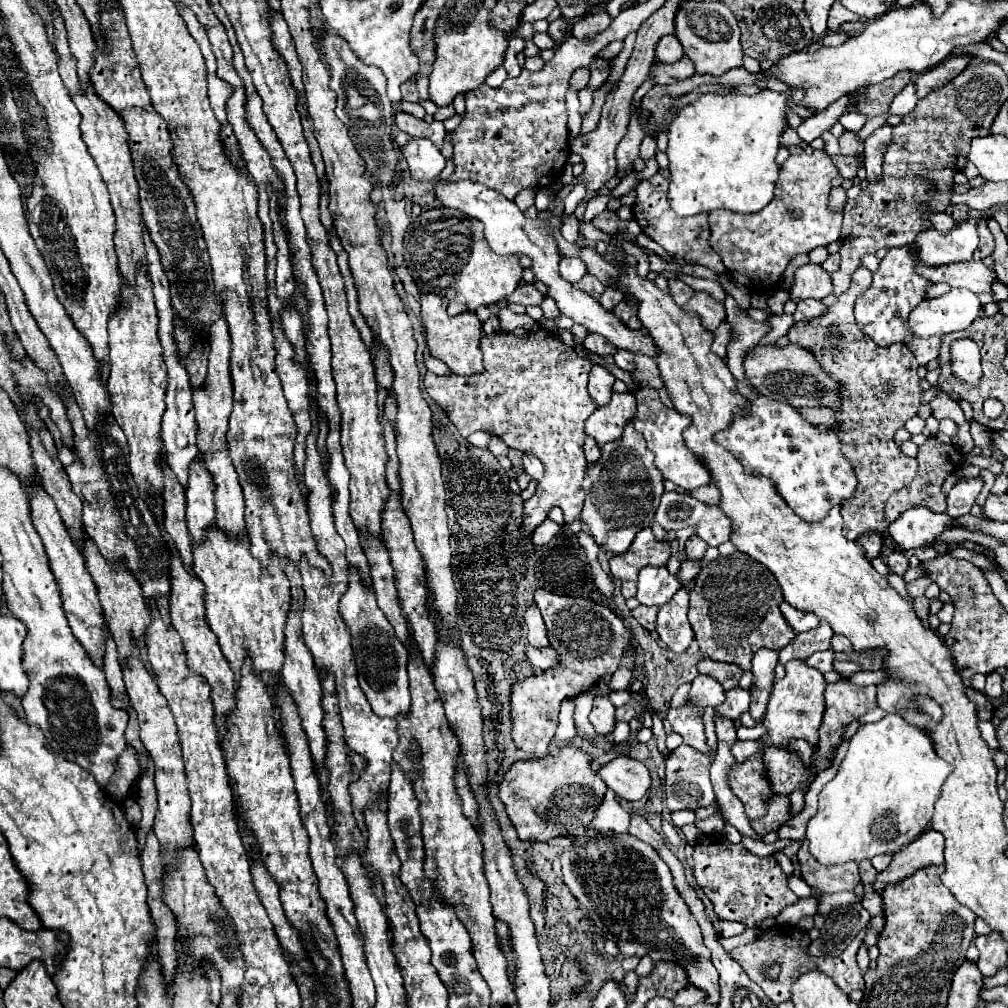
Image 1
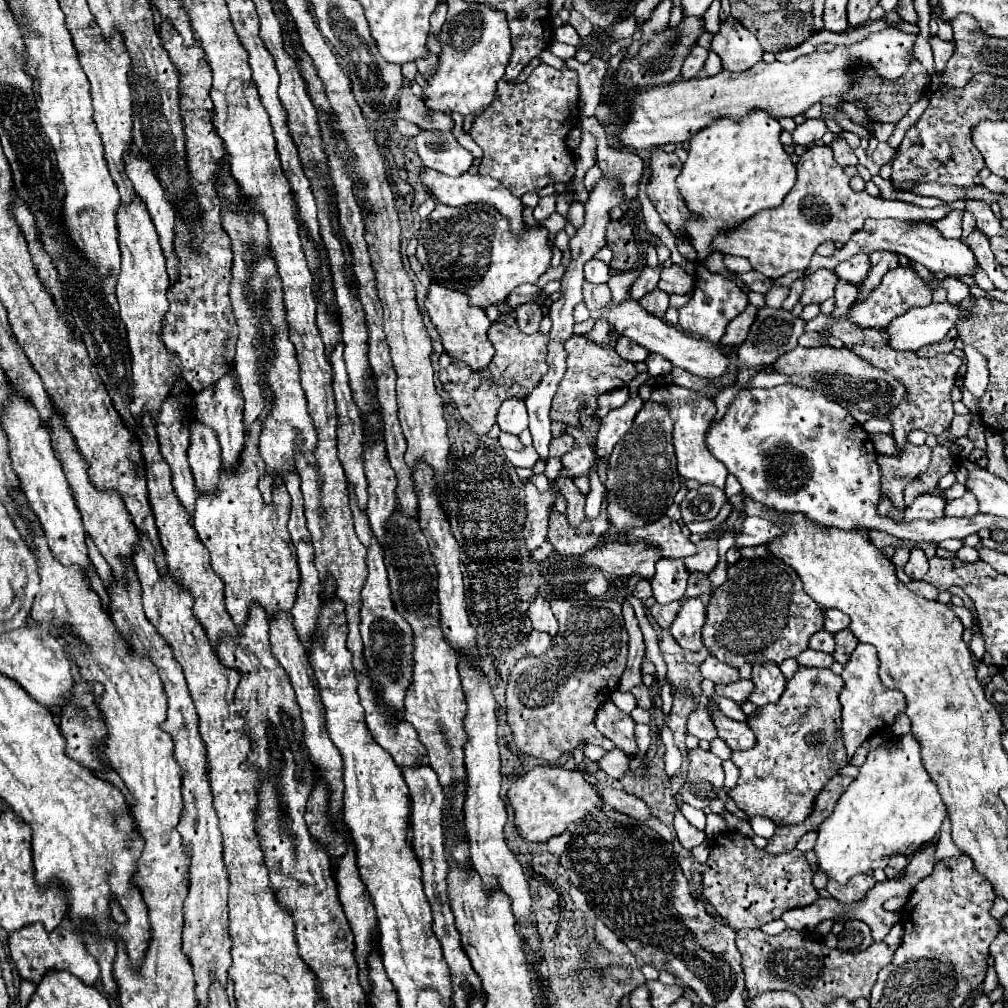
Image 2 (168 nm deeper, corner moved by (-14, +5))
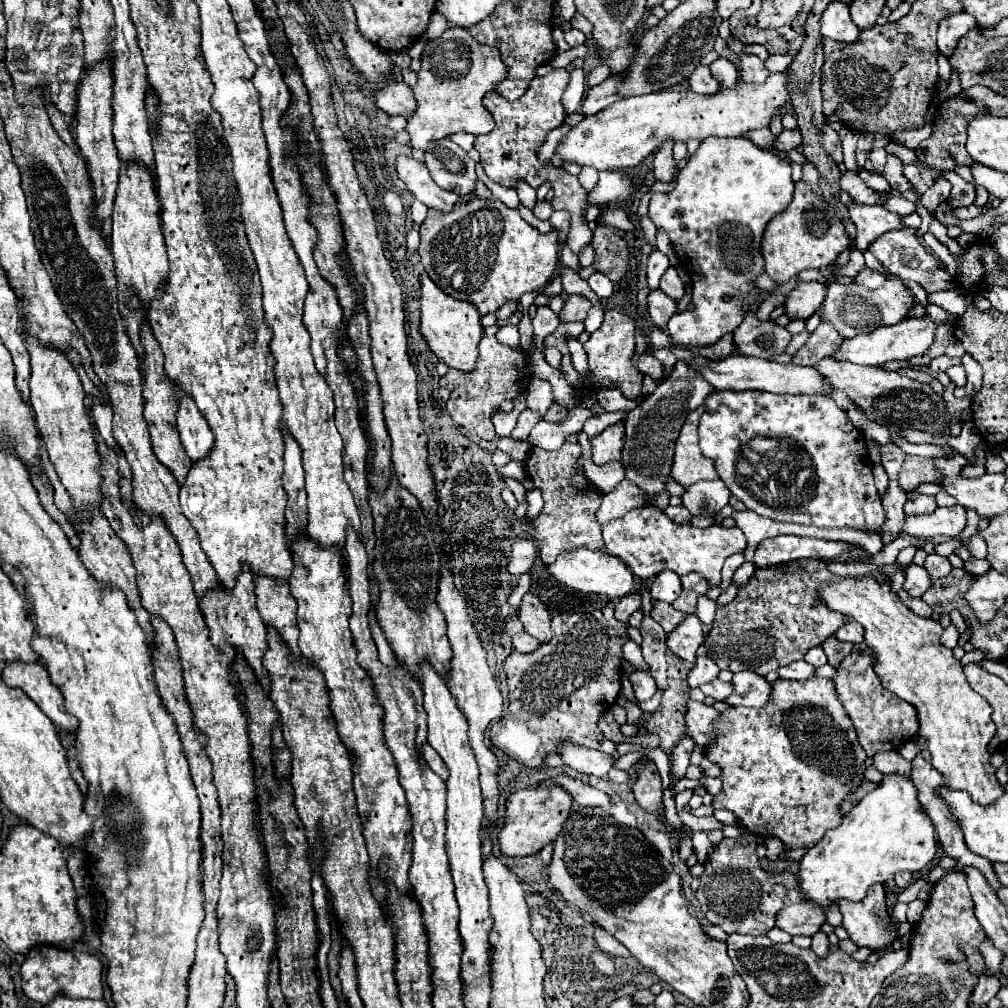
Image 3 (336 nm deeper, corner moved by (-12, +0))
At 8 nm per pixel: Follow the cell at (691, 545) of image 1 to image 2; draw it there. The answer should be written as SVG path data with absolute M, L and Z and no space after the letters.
M706 547L706 549L700 549L698 553L690 555L690 559L684 559L686 563L686 569L688 571L704 571L704 573L710 573L716 563L718 563L720 555L714 547Z

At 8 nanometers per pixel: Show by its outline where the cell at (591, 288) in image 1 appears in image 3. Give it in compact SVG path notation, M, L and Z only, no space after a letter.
M568 296L564 302L564 308L558 314L560 322L574 322L574 320L584 320L588 310L592 308L590 300L584 296Z

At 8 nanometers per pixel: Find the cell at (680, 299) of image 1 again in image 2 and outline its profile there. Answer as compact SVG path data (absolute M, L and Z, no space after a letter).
M672 265L670 269L662 269L662 277L658 287L666 291L668 295L678 293L678 295L688 295L694 289L694 277L690 277L682 267Z

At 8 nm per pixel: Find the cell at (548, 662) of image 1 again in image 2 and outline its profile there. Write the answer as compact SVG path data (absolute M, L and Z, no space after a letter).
M532 631L526 647L528 647L530 655L542 655L552 647L552 637L546 633L540 633L540 631Z

